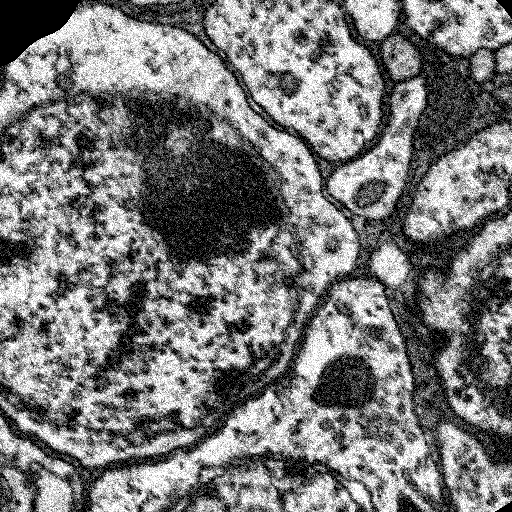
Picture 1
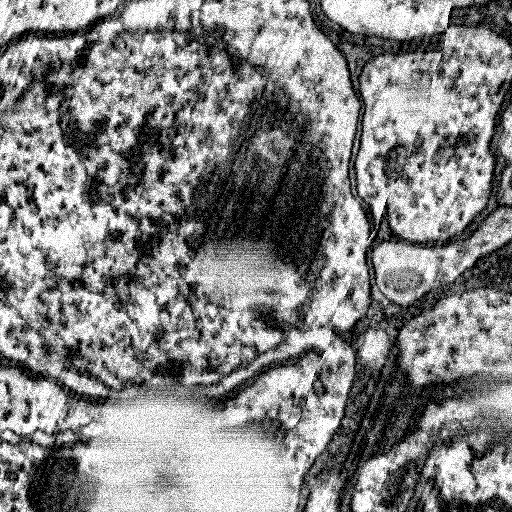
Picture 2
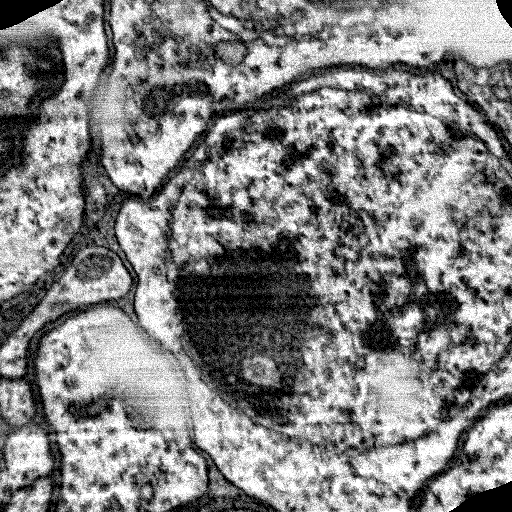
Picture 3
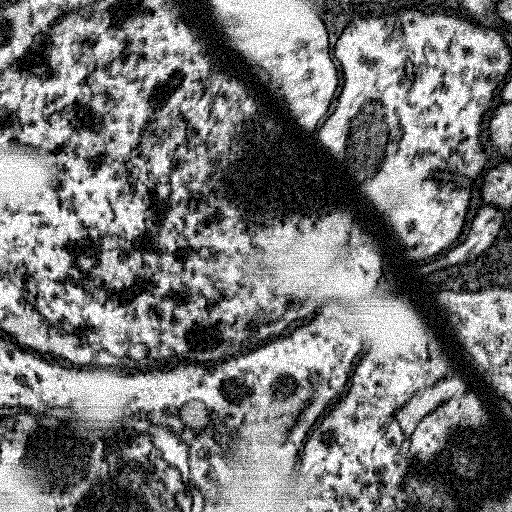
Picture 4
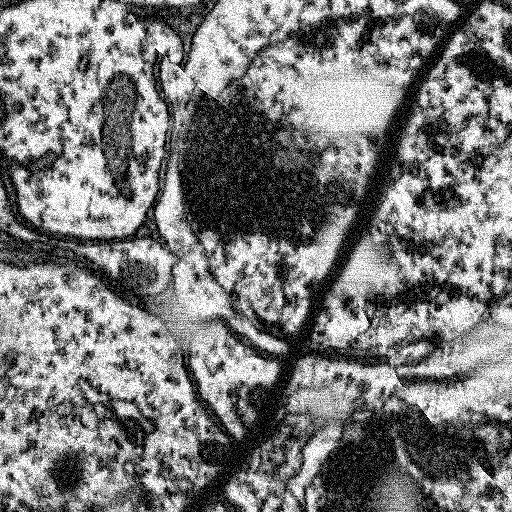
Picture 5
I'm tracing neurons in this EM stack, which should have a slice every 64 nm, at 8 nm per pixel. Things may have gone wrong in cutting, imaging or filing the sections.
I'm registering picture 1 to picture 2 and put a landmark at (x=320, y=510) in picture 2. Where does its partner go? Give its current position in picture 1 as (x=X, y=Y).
(x=442, y=428)

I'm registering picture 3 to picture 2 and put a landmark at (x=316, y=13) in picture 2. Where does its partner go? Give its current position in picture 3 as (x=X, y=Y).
(x=271, y=511)

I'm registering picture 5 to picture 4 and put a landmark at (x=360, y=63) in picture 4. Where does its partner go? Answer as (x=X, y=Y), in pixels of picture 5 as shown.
(x=137, y=49)

